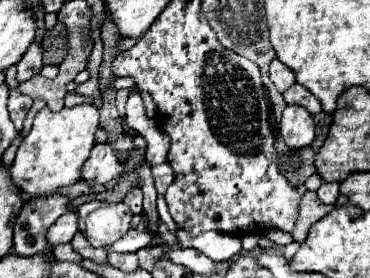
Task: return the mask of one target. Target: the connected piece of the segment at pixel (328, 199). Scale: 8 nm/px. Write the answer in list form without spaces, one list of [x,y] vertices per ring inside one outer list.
[[[323,182],[317,190],[317,196],[325,204],[335,204],[335,200],[339,196],[339,184],[337,182]]]

